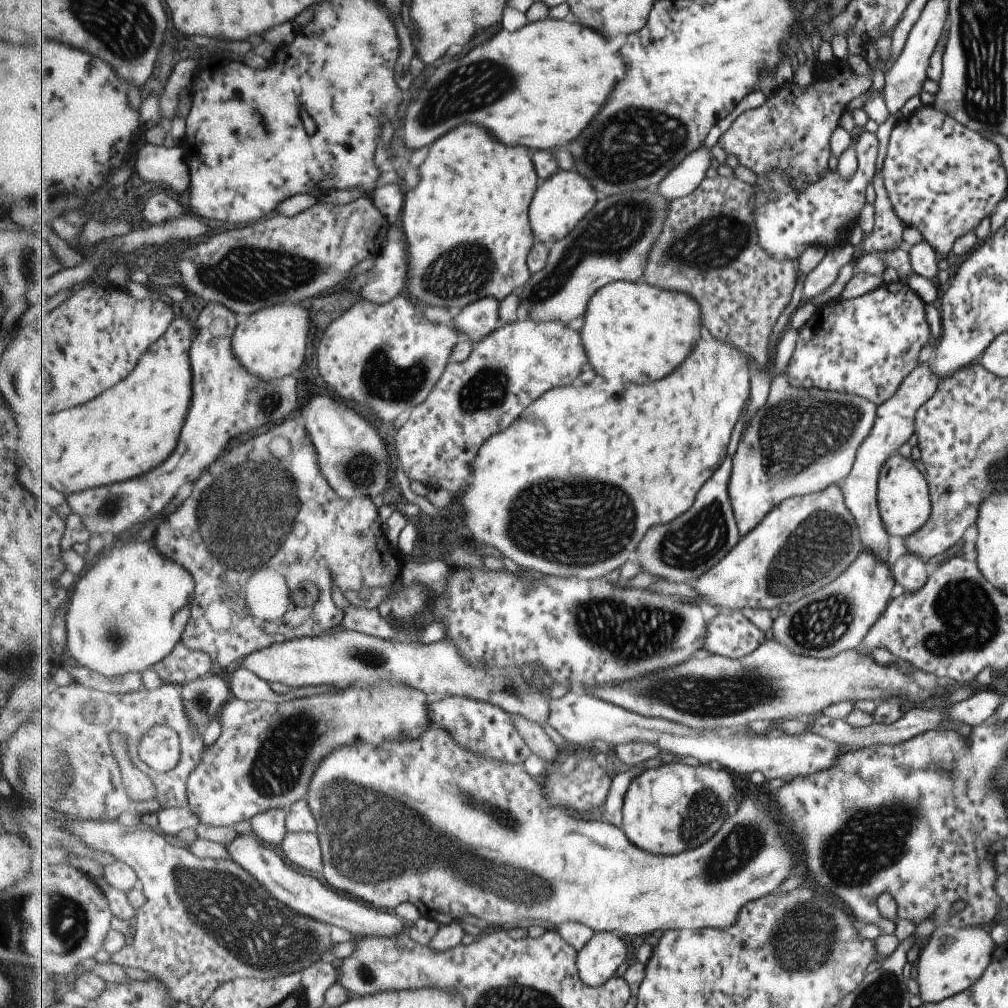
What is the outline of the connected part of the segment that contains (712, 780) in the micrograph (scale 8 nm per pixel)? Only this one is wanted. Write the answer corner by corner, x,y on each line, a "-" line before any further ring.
681,762
661,764
637,775
623,799
622,830
639,849
656,855
681,854
713,838
729,816
729,802
735,798
735,782
723,766
713,769

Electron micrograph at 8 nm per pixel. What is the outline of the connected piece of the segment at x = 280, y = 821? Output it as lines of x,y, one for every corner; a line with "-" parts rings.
271,809
256,814
250,822
253,826
254,833
264,843
268,845
280,846
288,831
286,825
286,816
288,815
285,809

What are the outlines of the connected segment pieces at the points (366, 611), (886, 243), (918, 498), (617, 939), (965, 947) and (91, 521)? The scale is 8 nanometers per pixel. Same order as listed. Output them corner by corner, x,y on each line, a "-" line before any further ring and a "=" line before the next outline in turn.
335,586
331,587
331,599
345,614
340,630
361,631
362,633
383,638
383,640
401,638
400,627
387,622
385,617
379,615
377,608
351,606
340,589
=
880,171
873,175
871,184
875,193
874,223
871,232
861,235
853,242
857,254
866,256
871,253
886,253
902,244
903,224
893,212
884,189
=
897,452
881,465
876,484
876,501
886,533
902,539
919,530
927,522
932,510
926,478
920,466
=
596,931
578,956
578,969
583,982
592,987
609,982
627,960
627,952
629,946
623,936
611,931
=
979,925
975,927
955,928
940,926
934,928
922,942
918,956
916,983
919,997
923,1003
936,1003
951,998
967,990
982,974
991,962
996,946
=
208,302
196,320
194,345
192,346
192,369
194,370
194,398
190,406
190,414
182,432
178,448
157,469
143,477
115,485
102,486
96,489
87,489
67,495
66,512
73,512
81,516
91,533
98,534
108,540
105,532
123,534
125,530
138,528
149,518
157,516
163,508
173,501
173,498
183,497
188,488
193,486
214,465
219,457
242,438
253,433
265,430
270,426
280,425
293,415
297,415
297,374
283,378
262,379
254,375
234,351
234,334
240,324
237,323
235,311
218,302

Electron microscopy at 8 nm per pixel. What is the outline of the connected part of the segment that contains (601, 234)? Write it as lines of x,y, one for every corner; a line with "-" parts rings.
655,187
607,195
598,200
595,208
577,225
577,228
563,240
556,242
549,255
548,265
523,286
520,304
529,309
530,318
534,321
559,321
573,325
575,318
583,318
595,293
617,281
640,282
650,262
650,254
658,238
662,236
666,222
670,218
671,199
657,192

